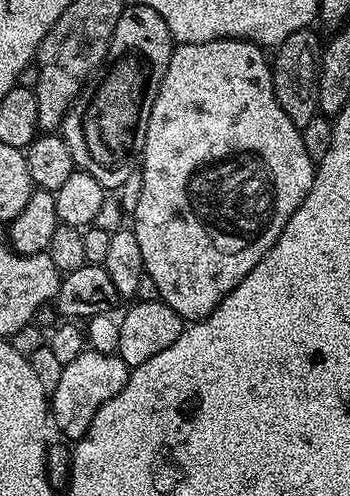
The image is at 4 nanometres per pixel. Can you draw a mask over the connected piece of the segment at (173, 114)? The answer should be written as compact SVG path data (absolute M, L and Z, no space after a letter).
M228 37L218 41L204 41L194 45L177 45L171 55L171 63L167 63L167 75L163 75L163 83L155 95L155 103L151 107L151 119L147 119L147 135L145 148L139 159L142 171L143 187L139 194L139 203L131 214L131 228L135 239L139 239L139 251L143 251L143 263L147 276L155 279L157 296L171 306L186 322L203 321L217 310L219 303L251 275L251 271L271 251L271 247L279 239L283 227L295 215L295 211L307 199L307 191L311 191L315 163L307 155L307 147L303 147L303 139L298 125L291 123L279 107L273 94L273 70L270 58L265 57L266 50L256 41L243 41L239 37Z

